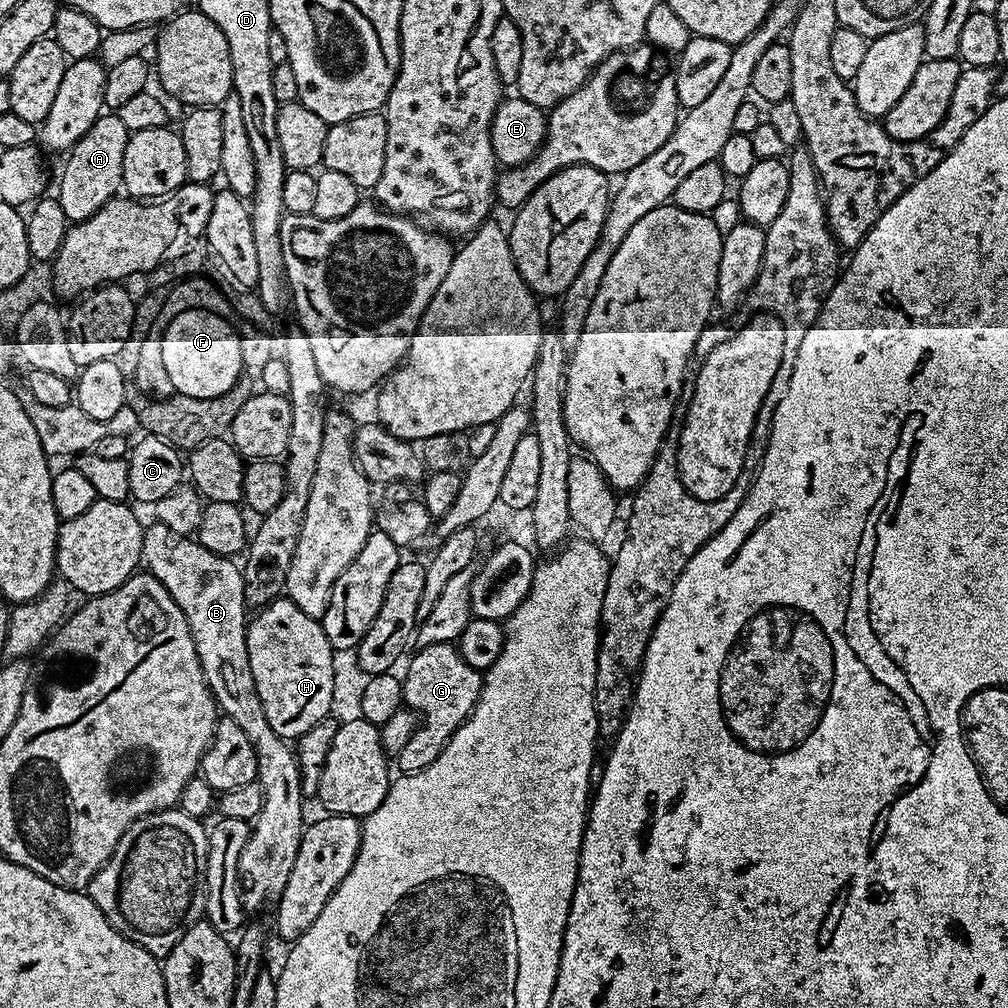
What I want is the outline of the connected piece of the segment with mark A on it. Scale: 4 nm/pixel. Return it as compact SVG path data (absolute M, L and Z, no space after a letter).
M102 114L67 153L68 161L65 162L64 173L60 176L58 192L67 221L79 222L90 218L107 200L113 199L121 191L124 178L122 158L126 154L129 135L126 126L122 126L119 115Z

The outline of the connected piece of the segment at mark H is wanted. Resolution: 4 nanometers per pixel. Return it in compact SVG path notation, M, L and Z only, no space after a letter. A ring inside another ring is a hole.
M281 598L255 613L256 616L247 621L248 653L250 654L250 670L254 670L254 682L258 690L258 698L262 698L262 710L266 710L266 722L274 726L274 734L292 742L310 726L322 722L331 710L331 699L334 696L333 646L326 638L321 621L310 618L294 606L294 602Z

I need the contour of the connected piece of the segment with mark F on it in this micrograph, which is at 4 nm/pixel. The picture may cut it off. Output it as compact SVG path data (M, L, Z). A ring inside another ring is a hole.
M186 312L178 314L169 324L162 338L163 363L175 391L194 399L214 399L235 386L241 372L245 371L244 348L227 319L210 312Z

